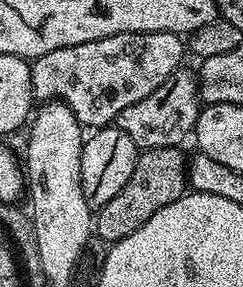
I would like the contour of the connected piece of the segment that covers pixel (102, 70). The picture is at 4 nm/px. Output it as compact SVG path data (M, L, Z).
M121 32L80 46L64 46L32 61L34 99L68 105L83 129L105 128L117 121L120 110L148 98L164 78L183 67L182 52L184 56L184 40L176 32Z

